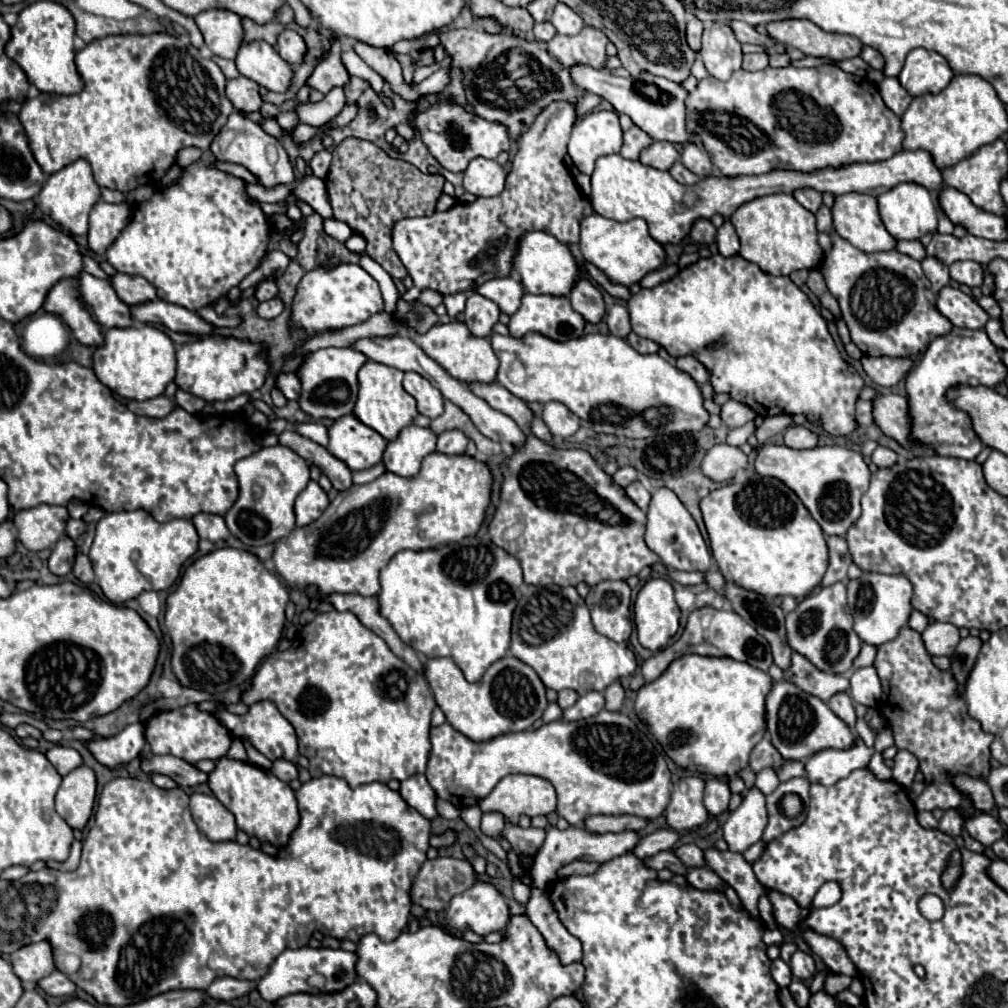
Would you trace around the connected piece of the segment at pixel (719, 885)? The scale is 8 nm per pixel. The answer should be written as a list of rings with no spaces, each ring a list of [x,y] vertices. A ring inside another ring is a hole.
[[[702,867],[702,869],[690,869],[690,873],[686,875],[688,883],[694,885],[696,889],[706,889],[706,891],[718,891],[724,893],[726,891],[726,881],[720,879],[712,869]]]

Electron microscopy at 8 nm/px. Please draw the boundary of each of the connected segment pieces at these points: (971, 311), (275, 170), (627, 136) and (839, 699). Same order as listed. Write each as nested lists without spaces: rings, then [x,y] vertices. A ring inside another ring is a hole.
[[[944,287],[938,295],[936,305],[954,327],[984,329],[990,319],[990,315],[978,305],[978,301],[974,301],[970,295],[954,287]]]
[[[232,113],[228,117],[228,121],[226,121],[224,127],[226,129],[234,129],[236,131],[236,137],[228,145],[228,149],[220,149],[218,141],[214,139],[214,143],[212,143],[210,149],[212,149],[212,153],[220,161],[230,161],[230,163],[244,165],[246,169],[250,169],[260,179],[260,185],[264,185],[264,187],[274,187],[278,183],[292,183],[294,181],[294,169],[292,169],[292,163],[290,163],[284,147],[280,145],[278,139],[274,139],[272,135],[268,135],[258,123],[254,123],[250,119],[244,119],[238,113]]]
[[[632,125],[632,127],[624,133],[624,145],[622,145],[622,149],[620,149],[620,155],[622,155],[624,159],[638,159],[638,153],[640,153],[642,149],[646,149],[648,145],[652,145],[652,143],[654,143],[654,139],[652,139],[648,133],[644,133],[640,127]]]
[[[836,693],[830,701],[828,701],[828,707],[850,727],[854,729],[856,725],[856,711],[854,711],[854,705],[852,705],[852,699],[848,697],[848,693]]]

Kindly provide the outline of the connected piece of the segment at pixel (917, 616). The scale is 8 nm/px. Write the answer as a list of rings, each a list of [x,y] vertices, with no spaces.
[[[912,611],[908,627],[914,629],[914,631],[918,631],[918,633],[922,633],[926,629],[926,625],[928,625],[928,617],[924,613],[920,613],[920,611]]]

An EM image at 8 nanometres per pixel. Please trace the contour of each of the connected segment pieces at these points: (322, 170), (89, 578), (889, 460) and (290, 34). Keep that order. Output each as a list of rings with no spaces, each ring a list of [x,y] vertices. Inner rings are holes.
[[[324,149],[317,153],[310,161],[310,168],[316,177],[325,180],[328,174],[330,163],[332,161],[332,154],[329,150]]]
[[[78,553],[78,555],[76,555],[76,563],[74,563],[72,573],[74,573],[82,583],[92,583],[92,581],[94,581],[92,565],[90,565],[88,557],[86,557],[86,555],[82,555],[82,553]]]
[[[882,445],[872,453],[872,461],[874,461],[878,467],[890,467],[890,465],[896,463],[896,459],[898,459],[898,455],[896,455],[892,449],[882,447]]]
[[[286,29],[278,37],[278,53],[280,53],[280,57],[284,61],[288,61],[292,65],[300,65],[300,63],[304,63],[308,47],[306,47],[304,39],[296,31]]]

